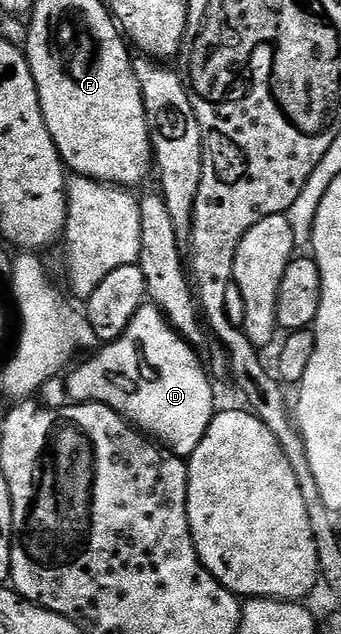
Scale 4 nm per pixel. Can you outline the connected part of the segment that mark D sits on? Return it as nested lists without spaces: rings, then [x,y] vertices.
[[[145,303],[144,307],[134,314],[134,318],[130,318],[130,326],[126,326],[126,330],[118,339],[107,341],[103,347],[89,355],[93,356],[85,364],[77,363],[67,373],[67,399],[72,402],[110,406],[119,416],[135,425],[143,435],[163,445],[173,456],[190,457],[194,450],[198,450],[198,442],[202,442],[213,416],[218,411],[216,396],[212,393],[213,381],[210,379],[209,369],[205,361],[203,364],[196,357],[196,352],[197,349],[193,345],[183,340],[168,325],[167,318],[156,309],[155,304]]]

